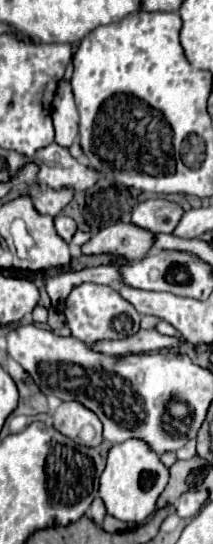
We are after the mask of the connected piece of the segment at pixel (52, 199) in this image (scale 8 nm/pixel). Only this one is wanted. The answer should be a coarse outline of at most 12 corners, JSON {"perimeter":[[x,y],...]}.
{"perimeter":[[45,188],[33,206],[39,214],[57,216],[73,192]]}

